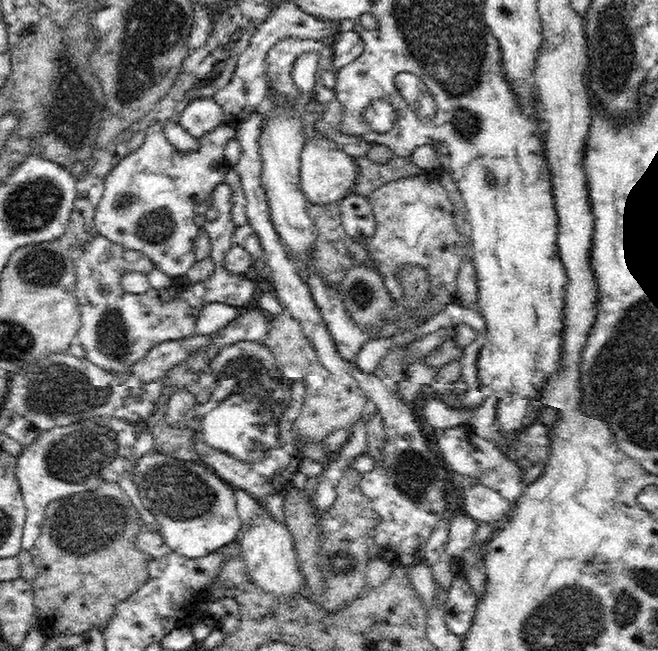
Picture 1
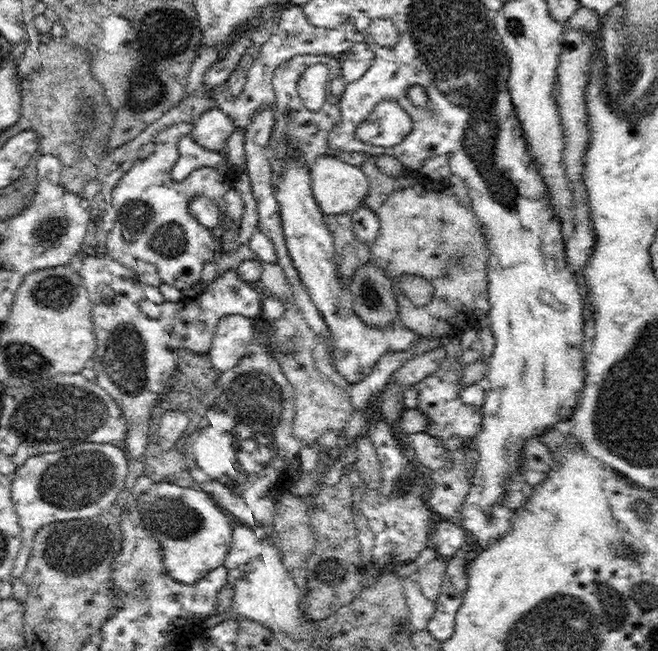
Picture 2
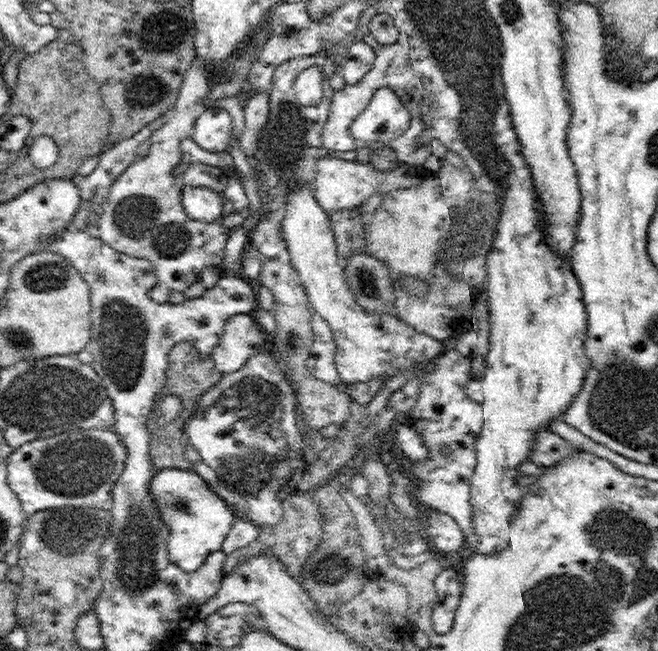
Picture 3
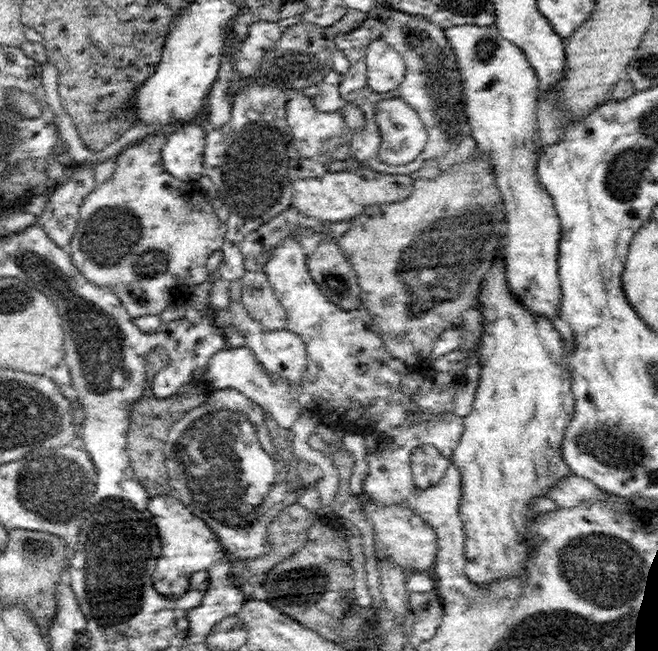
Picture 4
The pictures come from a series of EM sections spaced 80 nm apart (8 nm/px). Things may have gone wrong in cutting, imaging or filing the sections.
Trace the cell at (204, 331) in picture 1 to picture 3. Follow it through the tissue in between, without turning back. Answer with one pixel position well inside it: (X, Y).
(242, 338)

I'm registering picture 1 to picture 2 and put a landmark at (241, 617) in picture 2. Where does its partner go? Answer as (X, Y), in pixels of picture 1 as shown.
(247, 593)

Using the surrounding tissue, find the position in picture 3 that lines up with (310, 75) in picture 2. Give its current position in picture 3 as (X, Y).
(310, 73)

